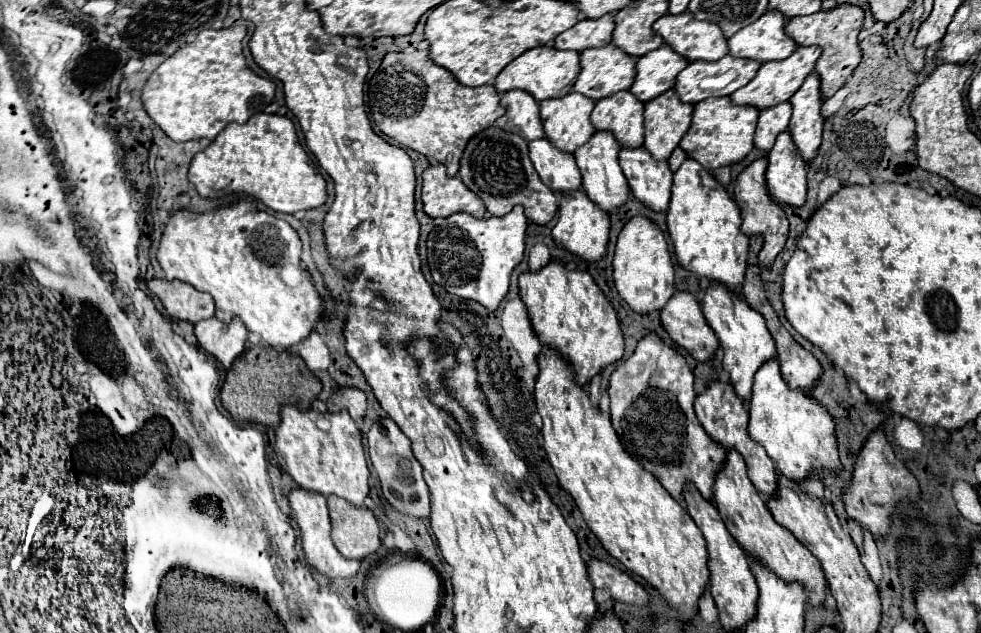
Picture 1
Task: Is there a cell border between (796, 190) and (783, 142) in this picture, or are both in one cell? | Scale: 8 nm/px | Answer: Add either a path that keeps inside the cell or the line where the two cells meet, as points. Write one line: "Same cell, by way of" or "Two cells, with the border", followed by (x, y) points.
Same cell, by way of (797, 163)

